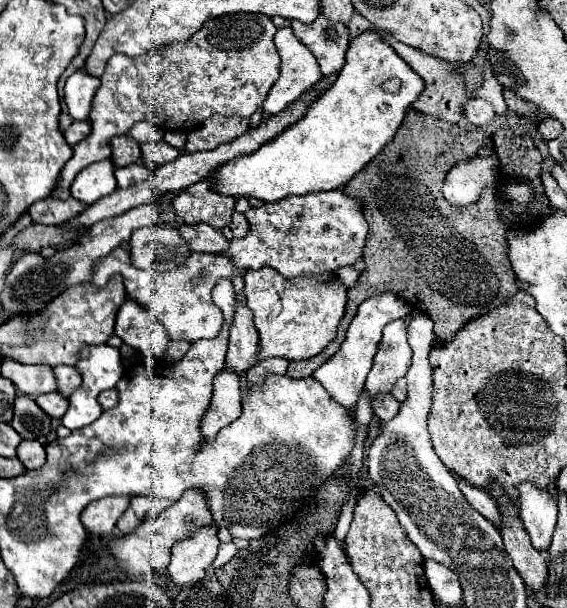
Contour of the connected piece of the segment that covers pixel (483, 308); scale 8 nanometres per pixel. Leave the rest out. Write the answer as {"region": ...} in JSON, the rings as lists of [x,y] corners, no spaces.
{"region":[[[414,109],[406,113],[404,123],[396,131],[394,139],[380,151],[378,157],[374,157],[368,165],[364,165],[364,169],[360,169],[360,173],[356,173],[356,177],[352,177],[352,181],[348,181],[344,189],[350,197],[356,197],[362,203],[366,221],[370,225],[370,233],[368,233],[368,245],[364,247],[366,269],[358,277],[356,285],[348,289],[346,313],[340,321],[338,335],[320,355],[310,357],[306,361],[292,361],[286,371],[288,377],[304,379],[310,377],[320,365],[324,365],[340,349],[358,305],[368,297],[394,293],[396,297],[404,299],[412,309],[426,313],[436,323],[434,333],[438,339],[452,341],[456,331],[462,329],[472,317],[488,313],[488,309],[494,309],[494,305],[504,303],[506,297],[518,291],[516,275],[512,271],[508,257],[508,241],[506,241],[508,229],[506,225],[502,225],[496,213],[498,207],[494,189],[492,187],[484,189],[480,199],[472,205],[452,205],[442,195],[442,183],[446,179],[446,173],[456,163],[472,159],[482,147],[488,147],[488,143],[492,143],[492,139],[482,129],[462,129],[460,125],[448,125],[432,117],[424,117],[424,113],[416,113]]]}

